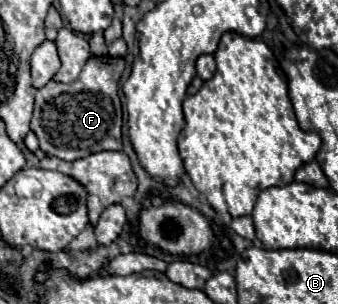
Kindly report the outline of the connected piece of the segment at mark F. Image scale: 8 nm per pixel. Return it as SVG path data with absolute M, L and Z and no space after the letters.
M91 56L79 78L71 84L61 84L61 82L47 82L43 88L37 90L35 94L35 110L33 110L33 122L31 130L39 138L39 148L47 156L55 156L61 160L77 160L85 158L95 152L103 150L121 150L121 102L119 102L119 80L125 68L123 58L111 58L111 56Z

